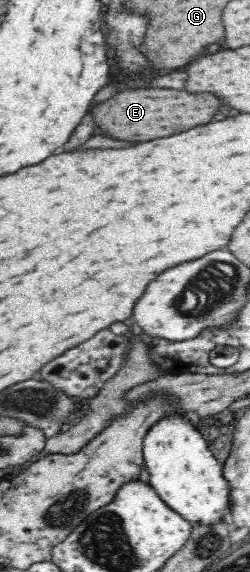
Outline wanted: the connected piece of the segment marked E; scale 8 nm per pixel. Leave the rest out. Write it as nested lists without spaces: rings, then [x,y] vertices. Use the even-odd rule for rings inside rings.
[[[150,88],[150,90],[132,90],[132,92],[116,94],[112,100],[94,108],[94,118],[96,124],[114,138],[144,142],[144,140],[166,138],[196,126],[210,124],[220,110],[222,110],[222,100],[214,94],[190,94],[184,90]],[[184,102],[190,102],[188,112],[186,106],[182,106]]]

